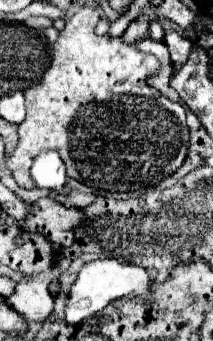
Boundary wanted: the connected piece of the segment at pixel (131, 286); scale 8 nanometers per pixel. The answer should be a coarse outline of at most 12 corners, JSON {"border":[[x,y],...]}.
{"border":[[113,258],[81,268],[65,308],[79,324],[113,300],[151,304],[145,268]]}

